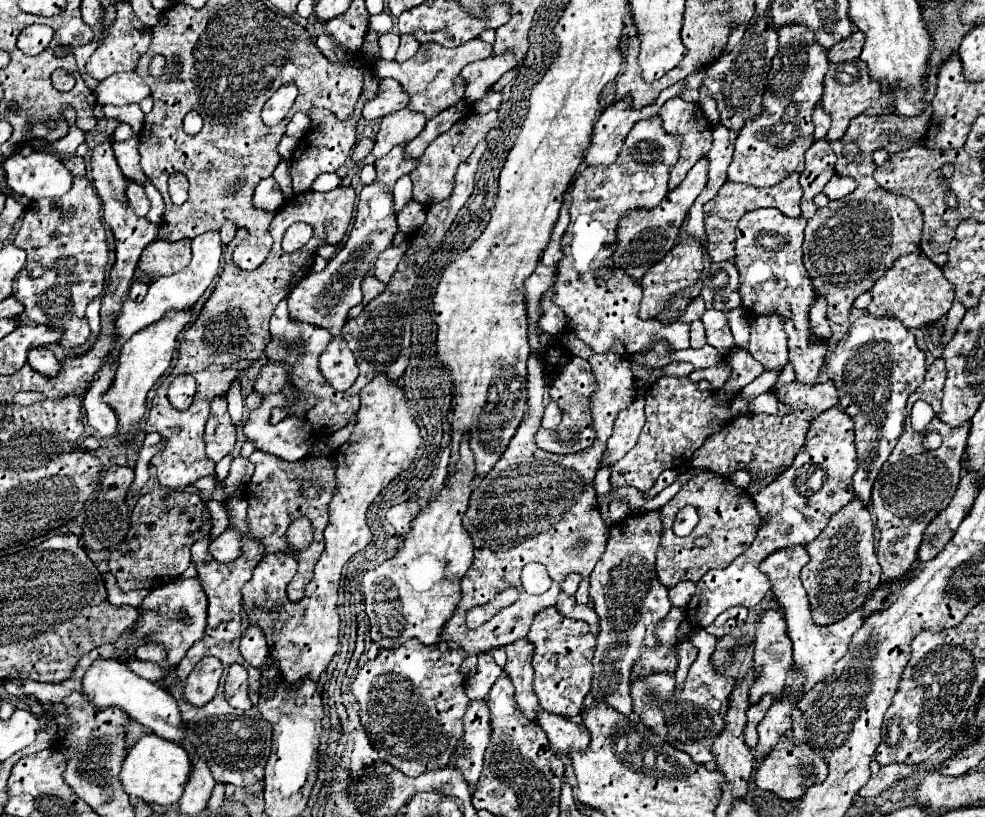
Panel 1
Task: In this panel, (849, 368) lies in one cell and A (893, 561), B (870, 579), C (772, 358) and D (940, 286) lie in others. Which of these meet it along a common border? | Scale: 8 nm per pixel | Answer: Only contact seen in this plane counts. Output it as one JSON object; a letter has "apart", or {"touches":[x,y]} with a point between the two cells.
{"A":{"touches":[885,462]},"B":{"touches":[861,501]},"C":"apart","D":{"touches":[890,316]}}

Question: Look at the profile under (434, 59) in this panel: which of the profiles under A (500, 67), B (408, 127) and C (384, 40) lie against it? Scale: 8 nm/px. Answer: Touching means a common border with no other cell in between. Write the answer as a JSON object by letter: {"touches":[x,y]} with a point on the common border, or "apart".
{"A":{"touches":[463,69]},"B":{"touches":[418,112]},"C":{"touches":[387,60]}}

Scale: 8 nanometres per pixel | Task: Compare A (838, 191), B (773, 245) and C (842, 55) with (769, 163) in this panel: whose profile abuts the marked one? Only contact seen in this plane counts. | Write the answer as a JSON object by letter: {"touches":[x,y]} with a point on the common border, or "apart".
{"A":"apart","B":"apart","C":{"touches":[825,75]}}

